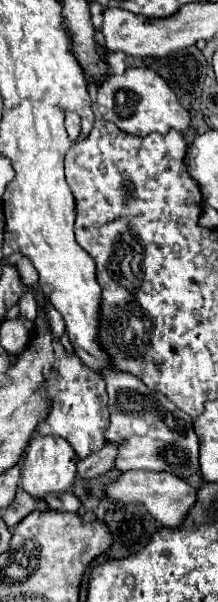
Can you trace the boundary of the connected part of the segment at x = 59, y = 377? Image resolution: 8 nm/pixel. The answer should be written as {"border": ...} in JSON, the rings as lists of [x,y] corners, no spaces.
{"border":[[[54,338],[54,364],[44,370],[44,382],[38,390],[48,402],[50,410],[46,420],[38,426],[40,434],[46,436],[60,436],[74,448],[76,456],[82,460],[88,454],[100,450],[106,440],[108,428],[108,396],[106,396],[106,382],[100,374],[84,368],[72,352],[68,352],[56,338]]]}

